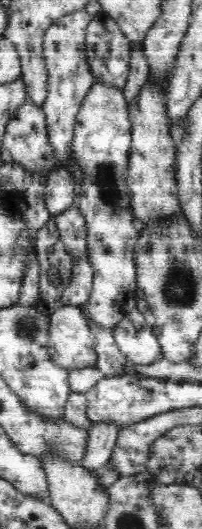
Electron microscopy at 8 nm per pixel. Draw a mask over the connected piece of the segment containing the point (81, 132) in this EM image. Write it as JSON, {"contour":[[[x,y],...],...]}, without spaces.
{"contour":[[[95,79],[77,113],[72,150],[86,174],[84,193],[77,197],[76,206],[85,215],[88,257],[94,268],[94,289],[85,307],[92,320],[110,329],[137,307],[135,247],[139,233],[129,215],[123,178],[130,144],[129,110],[123,90]]]}

